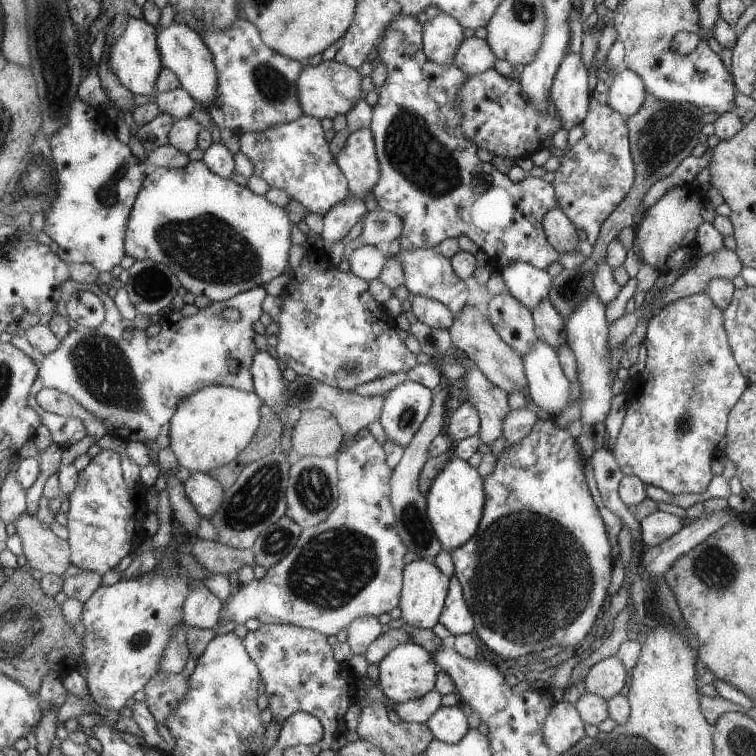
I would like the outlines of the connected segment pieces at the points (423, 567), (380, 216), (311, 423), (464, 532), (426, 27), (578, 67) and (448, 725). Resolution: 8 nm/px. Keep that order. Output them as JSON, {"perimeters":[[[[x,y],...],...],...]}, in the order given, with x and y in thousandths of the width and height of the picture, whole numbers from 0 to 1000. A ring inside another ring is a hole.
{"perimeters":[[[[554,739],[541,743],[534,754],[534,772],[530,774],[529,819],[546,831],[570,832],[581,821],[581,810],[587,806],[586,791],[591,780],[591,762],[583,759],[575,747]]],[[[496,275],[483,280],[472,317],[480,324],[509,325],[530,310],[532,299],[533,294],[525,286],[507,275]]],[[[419,540],[397,544],[384,582],[389,606],[443,602],[452,585],[451,570],[444,553],[431,542]]],[[[599,604],[586,614],[586,619],[578,624],[575,635],[570,638],[565,648],[565,680],[566,688],[577,704],[582,720],[594,728],[603,726],[623,714],[634,698],[636,684],[636,669],[640,669],[643,655],[636,648],[636,630],[630,618],[620,616],[618,610]]],[[[586,16],[560,33],[560,65],[567,79],[594,87],[601,81],[612,50],[611,34]]],[[[755,67],[741,82],[730,103],[729,130],[734,148],[742,160],[742,169],[754,172],[765,167],[776,153],[779,114],[776,114],[776,90],[769,82],[766,71]]],[[[602,934],[581,935],[562,955],[579,980],[598,985],[618,971],[618,952],[610,938]]]]}

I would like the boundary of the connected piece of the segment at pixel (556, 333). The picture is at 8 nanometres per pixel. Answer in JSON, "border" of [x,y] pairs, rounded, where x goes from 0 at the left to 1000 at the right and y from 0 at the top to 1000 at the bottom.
{"border":[[[726,393],[708,410],[701,410],[708,442],[716,452],[729,458],[731,463],[738,463],[741,458],[749,455],[747,429],[743,419],[731,407]]]}

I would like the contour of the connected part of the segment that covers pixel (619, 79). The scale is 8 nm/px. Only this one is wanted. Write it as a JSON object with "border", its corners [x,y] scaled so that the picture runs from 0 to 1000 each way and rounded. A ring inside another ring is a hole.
{"border":[[[820,90],[806,114],[804,136],[828,156],[840,151],[856,130],[849,103],[837,93]]]}

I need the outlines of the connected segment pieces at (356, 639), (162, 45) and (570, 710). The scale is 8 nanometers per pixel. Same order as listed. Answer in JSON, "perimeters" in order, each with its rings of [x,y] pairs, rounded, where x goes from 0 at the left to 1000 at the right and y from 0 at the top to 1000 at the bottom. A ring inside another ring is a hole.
{"perimeters":[[[[476,815],[456,831],[459,852],[470,866],[481,866],[487,854],[508,835],[508,828],[495,815]]],[[[226,29],[221,37],[206,40],[206,50],[210,61],[212,77],[217,90],[222,90],[233,98],[237,111],[247,124],[253,127],[258,138],[269,146],[280,139],[288,128],[288,95],[283,85],[280,69],[262,45],[245,32]]],[[[741,927],[720,954],[720,981],[731,999],[741,999],[774,974],[772,955],[757,931]]]]}

